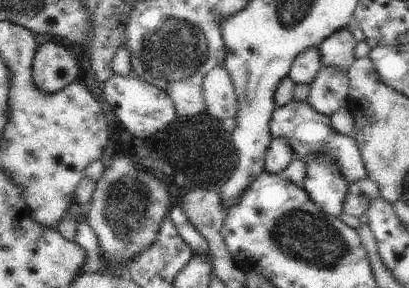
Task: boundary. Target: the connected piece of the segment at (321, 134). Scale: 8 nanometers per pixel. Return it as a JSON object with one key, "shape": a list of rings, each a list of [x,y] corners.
{"shape":[[[292,99],[284,107],[274,109],[269,128],[271,139],[280,139],[280,137],[286,139],[286,143],[292,148],[294,157],[299,160],[307,160],[308,157],[314,159],[318,153],[324,152],[330,160],[336,161],[336,165],[338,165],[342,177],[346,179],[346,183],[358,183],[367,175],[356,140],[353,136],[336,133],[330,124],[331,117],[318,113],[310,107],[307,101],[298,102]]]}

